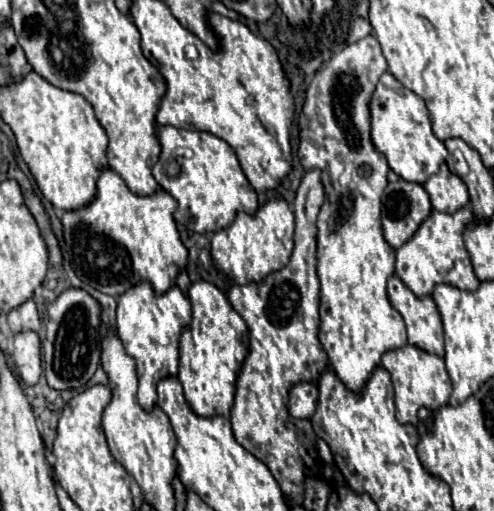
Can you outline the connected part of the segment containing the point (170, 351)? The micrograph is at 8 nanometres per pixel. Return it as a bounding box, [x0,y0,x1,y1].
[116,282,192,410]

